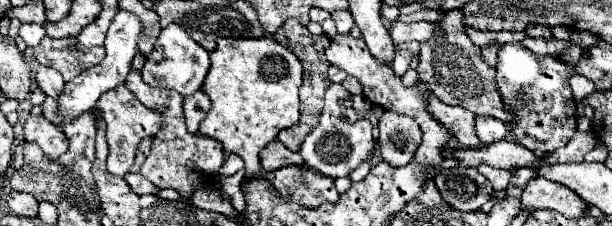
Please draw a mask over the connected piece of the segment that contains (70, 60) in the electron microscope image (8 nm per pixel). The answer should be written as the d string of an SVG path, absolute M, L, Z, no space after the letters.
M45 36L35 48L35 58L43 66L59 70L65 82L70 82L83 70L99 64L105 58L105 48L79 46L73 36L59 40Z

